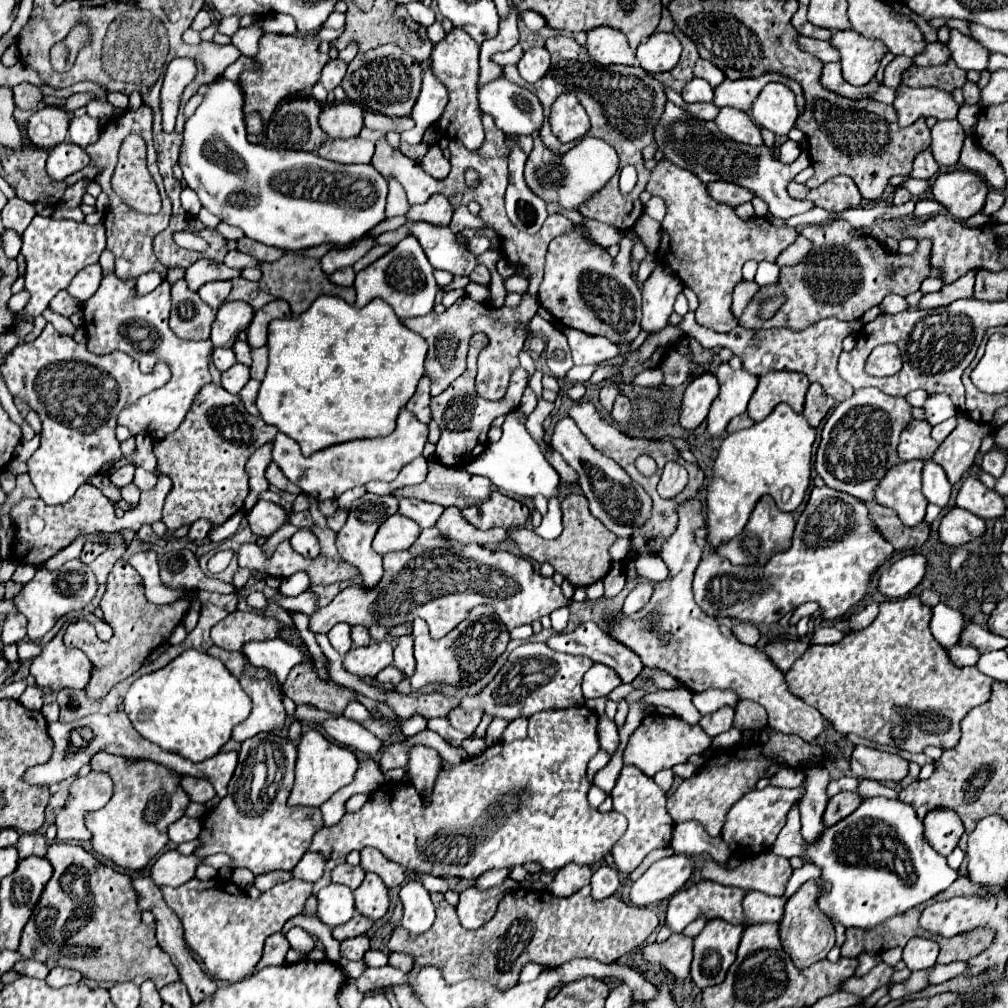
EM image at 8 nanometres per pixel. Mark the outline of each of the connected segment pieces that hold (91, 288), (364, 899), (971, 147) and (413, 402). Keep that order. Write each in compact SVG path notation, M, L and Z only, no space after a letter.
M94 264L78 272L66 290L70 292L70 296L74 296L78 302L84 304L90 296L94 296L94 292L100 286L100 280L102 280L102 268L100 264Z
M366 874L364 882L354 890L356 898L356 910L372 920L378 920L386 914L390 900L388 900L388 888L382 884L380 876Z
M966 134L958 162L960 162L960 166L982 174L990 182L990 186L994 186L998 190L1006 186L1006 176L1004 176L1000 164L986 150L982 150L982 146L974 140L972 134Z
M424 376L416 388L416 394L410 398L410 402L406 404L406 408L410 412L414 412L418 416L420 422L430 422L430 380L428 376Z

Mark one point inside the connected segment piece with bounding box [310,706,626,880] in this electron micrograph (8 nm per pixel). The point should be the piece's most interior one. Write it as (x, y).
(538, 785)

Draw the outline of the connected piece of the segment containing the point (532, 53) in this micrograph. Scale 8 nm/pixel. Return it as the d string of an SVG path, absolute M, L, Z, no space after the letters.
M530 48L524 52L517 68L521 77L529 83L535 83L546 74L550 66L550 54L546 48Z

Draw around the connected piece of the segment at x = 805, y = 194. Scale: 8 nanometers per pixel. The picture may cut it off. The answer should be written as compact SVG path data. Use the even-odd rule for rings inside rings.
M834 176L832 180L824 182L822 186L814 188L814 190L792 180L788 184L788 194L792 198L812 200L816 206L830 210L830 212L842 212L846 208L858 206L862 200L860 190L856 188L854 180L848 176Z

